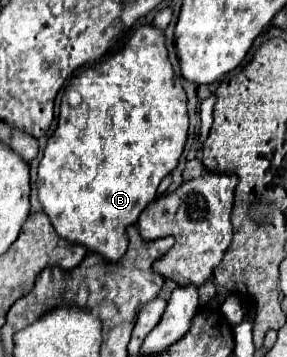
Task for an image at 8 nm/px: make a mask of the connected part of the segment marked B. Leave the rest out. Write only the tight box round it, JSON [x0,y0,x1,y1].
[38,23,188,261]

